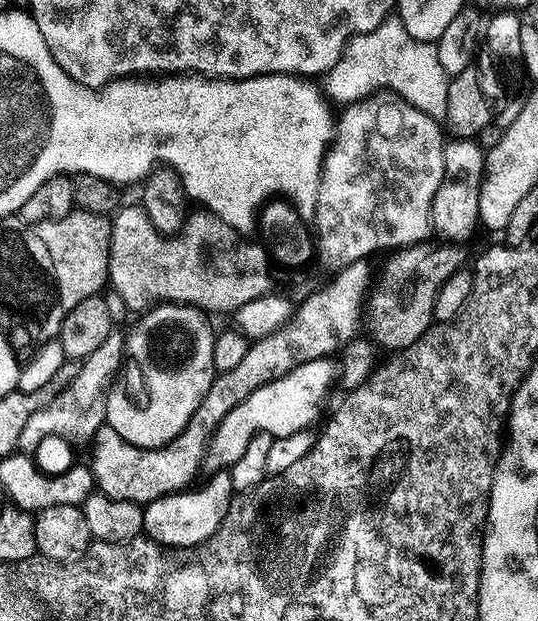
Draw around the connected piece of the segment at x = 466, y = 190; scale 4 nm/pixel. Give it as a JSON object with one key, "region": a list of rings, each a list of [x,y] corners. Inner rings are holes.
{"region":[[[449,138],[444,145],[444,180],[432,202],[432,229],[441,240],[463,244],[481,226],[478,197],[484,180],[485,148],[471,139]]]}

